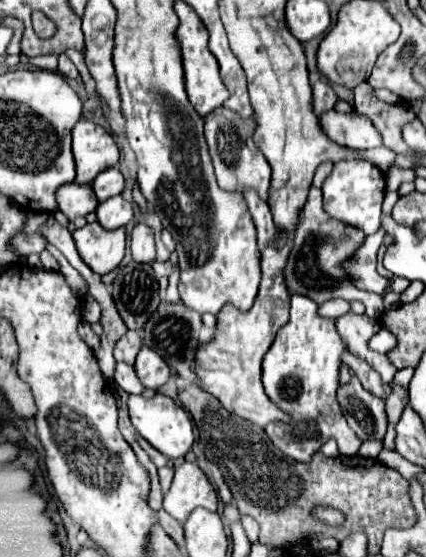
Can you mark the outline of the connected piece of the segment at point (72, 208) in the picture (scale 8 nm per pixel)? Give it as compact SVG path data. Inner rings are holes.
M67 183L61 185L55 193L55 201L59 205L59 211L73 223L77 217L85 217L87 213L95 211L99 201L93 195L91 185L79 185L79 183Z

